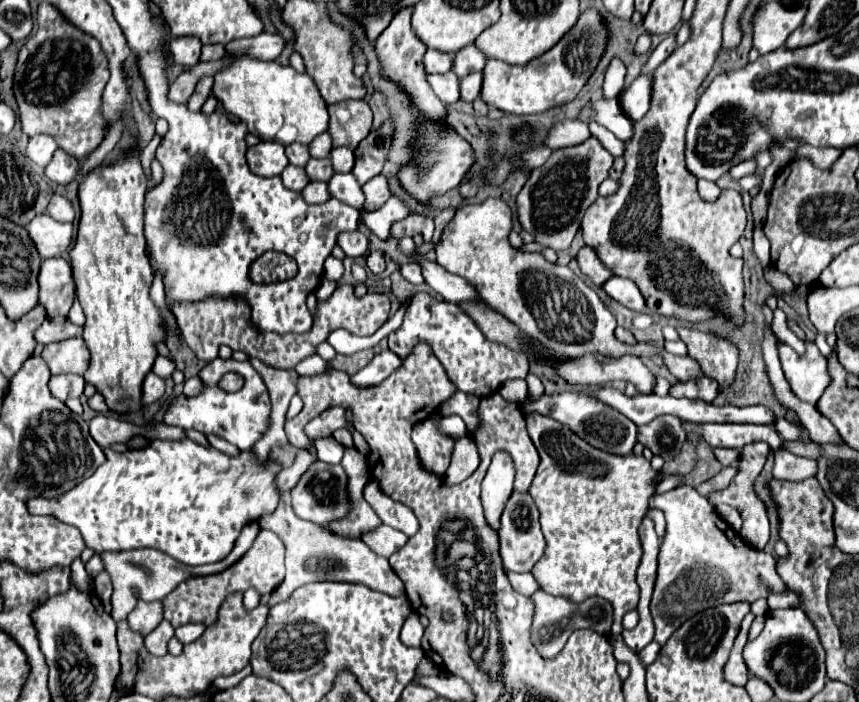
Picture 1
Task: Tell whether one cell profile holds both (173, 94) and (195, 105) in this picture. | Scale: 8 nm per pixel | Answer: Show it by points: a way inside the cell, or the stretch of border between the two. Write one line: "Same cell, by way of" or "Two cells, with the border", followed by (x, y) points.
Two cells, with the border (187, 105), (189, 98), (191, 97), (191, 94), (193, 94), (195, 86), (199, 81), (199, 78), (202, 78), (206, 75), (211, 75), (213, 77)

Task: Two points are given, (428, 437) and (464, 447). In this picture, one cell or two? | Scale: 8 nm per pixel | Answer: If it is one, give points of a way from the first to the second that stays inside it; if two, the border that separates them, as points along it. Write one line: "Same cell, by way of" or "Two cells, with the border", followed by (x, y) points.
Two cells, with the border (441, 476), (448, 469), (448, 463), (450, 461), (452, 452), (452, 445), (454, 445), (455, 439)

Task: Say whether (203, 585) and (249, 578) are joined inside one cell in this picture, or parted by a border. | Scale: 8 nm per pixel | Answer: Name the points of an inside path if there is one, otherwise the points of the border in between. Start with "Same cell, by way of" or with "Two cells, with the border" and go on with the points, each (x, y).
Same cell, by way of (236, 575)

